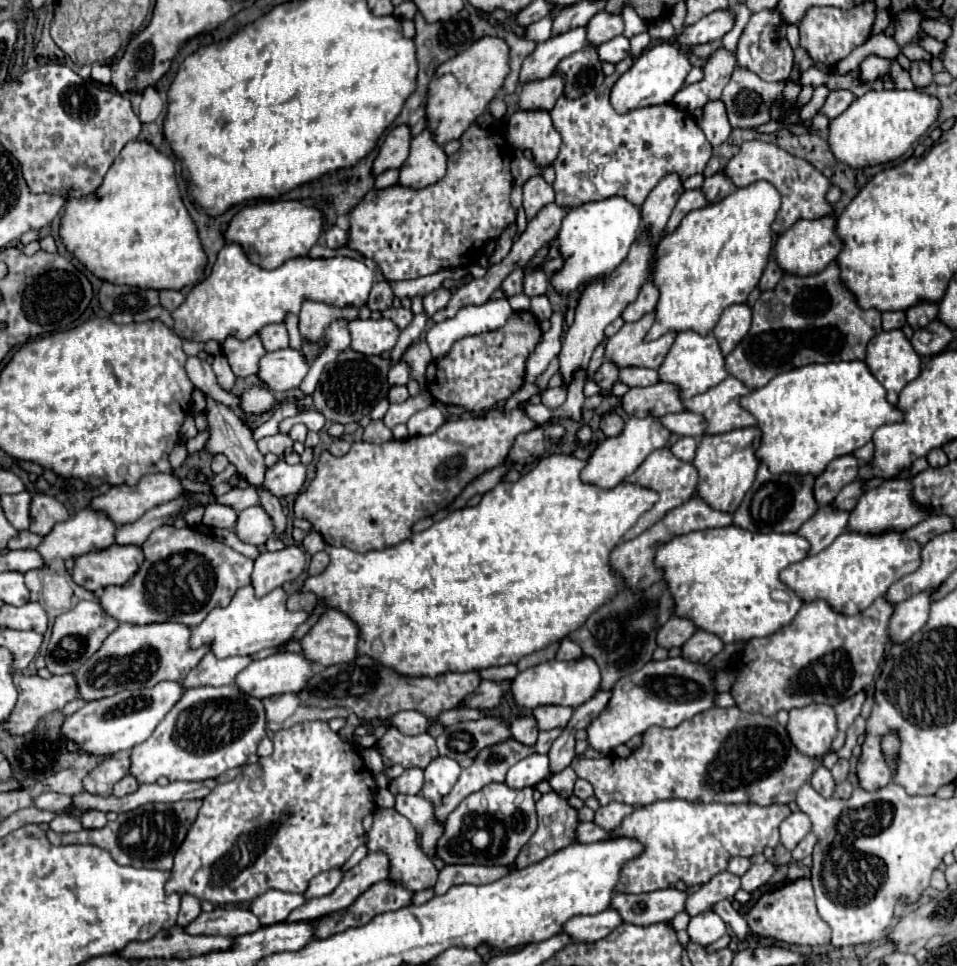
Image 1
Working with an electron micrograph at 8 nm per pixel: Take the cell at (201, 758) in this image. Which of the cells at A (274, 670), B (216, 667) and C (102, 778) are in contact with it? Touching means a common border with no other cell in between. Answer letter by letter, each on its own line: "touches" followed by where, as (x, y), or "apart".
A: touches (245, 692)
B: touches (211, 685)
C: touches (131, 762)

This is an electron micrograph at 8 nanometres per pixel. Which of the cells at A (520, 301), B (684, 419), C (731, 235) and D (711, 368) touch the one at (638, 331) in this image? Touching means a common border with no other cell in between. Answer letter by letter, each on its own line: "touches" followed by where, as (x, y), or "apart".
A: apart
B: apart
C: touches (660, 335)
D: touches (667, 352)

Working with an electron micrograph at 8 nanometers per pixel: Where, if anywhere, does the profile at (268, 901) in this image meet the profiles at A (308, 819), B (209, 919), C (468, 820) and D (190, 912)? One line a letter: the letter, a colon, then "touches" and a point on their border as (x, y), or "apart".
A: touches (276, 889)
B: touches (254, 914)
C: apart
D: apart

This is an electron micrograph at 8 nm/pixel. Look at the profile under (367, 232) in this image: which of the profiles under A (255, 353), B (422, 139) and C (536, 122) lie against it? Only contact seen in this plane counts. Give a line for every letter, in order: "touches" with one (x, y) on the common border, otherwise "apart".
A: apart
B: touches (430, 183)
C: touches (507, 140)

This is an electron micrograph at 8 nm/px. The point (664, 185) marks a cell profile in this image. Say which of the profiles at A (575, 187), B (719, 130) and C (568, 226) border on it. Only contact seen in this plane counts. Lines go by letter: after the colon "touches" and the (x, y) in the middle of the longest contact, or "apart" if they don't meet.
A: touches (659, 180)
B: apart
C: touches (641, 215)

